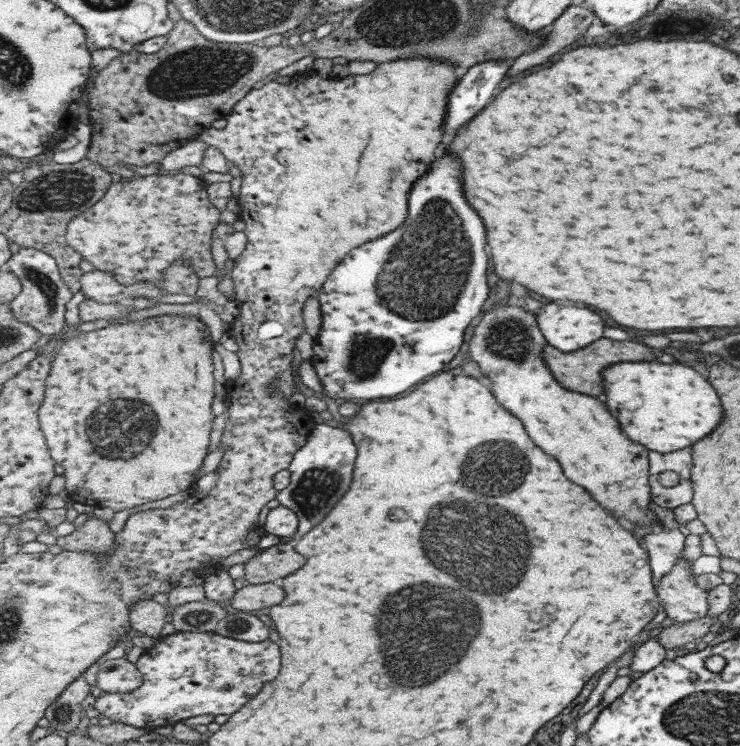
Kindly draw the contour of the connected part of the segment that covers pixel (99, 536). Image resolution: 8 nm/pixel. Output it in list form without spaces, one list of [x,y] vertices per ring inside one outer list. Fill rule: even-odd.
[[[91,517],[75,528],[70,535],[57,538],[57,544],[68,551],[89,551],[108,555],[115,550],[116,534],[100,517]]]

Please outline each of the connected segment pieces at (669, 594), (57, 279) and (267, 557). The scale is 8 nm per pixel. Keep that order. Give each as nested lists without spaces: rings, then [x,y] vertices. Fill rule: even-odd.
[[[681,554],[670,571],[654,584],[654,591],[660,600],[659,610],[665,612],[673,623],[701,619],[708,609],[706,592],[697,587],[691,565],[692,562]]]
[[[19,248],[6,265],[6,270],[17,274],[23,282],[20,295],[11,302],[15,318],[36,328],[46,339],[54,334],[64,333],[65,308],[73,298],[73,291],[63,280],[57,260],[37,248]]]
[[[281,542],[251,558],[245,564],[245,578],[249,584],[280,582],[303,568],[307,558],[297,552],[294,545],[295,542]]]

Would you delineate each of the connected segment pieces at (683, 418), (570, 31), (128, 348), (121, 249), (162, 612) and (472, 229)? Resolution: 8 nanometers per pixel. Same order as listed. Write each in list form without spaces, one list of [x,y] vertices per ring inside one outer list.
[[[659,362],[613,364],[605,372],[605,400],[617,412],[629,440],[648,451],[665,454],[685,447],[709,434],[721,420],[722,408],[713,388],[691,368]]]
[[[581,3],[569,7],[555,23],[552,24],[550,37],[537,50],[526,52],[514,60],[508,72],[509,76],[521,74],[533,66],[551,62],[551,58],[569,46],[577,38],[581,38],[594,19],[594,14]]]
[[[157,315],[137,321],[126,323],[111,323],[106,328],[97,331],[85,332],[80,336],[68,339],[55,354],[52,371],[47,384],[47,396],[40,408],[40,423],[44,429],[45,438],[48,440],[52,457],[59,465],[64,467],[66,490],[69,497],[76,502],[89,504],[94,507],[109,507],[121,512],[126,508],[141,506],[152,500],[163,500],[177,492],[187,492],[187,488],[193,484],[195,476],[203,460],[209,454],[211,444],[211,432],[213,432],[213,414],[211,406],[215,400],[215,364],[213,364],[213,334],[209,326],[203,322],[199,315]]]
[[[157,172],[114,182],[102,200],[69,224],[67,239],[81,253],[81,257],[96,269],[113,273],[121,284],[138,286],[145,283],[163,283],[168,269],[181,262],[195,269],[200,278],[215,275],[217,266],[211,254],[213,232],[223,229],[221,211],[211,204],[207,187],[199,177],[178,172]]]
[[[140,600],[131,609],[132,628],[144,635],[159,637],[163,626],[171,617],[171,610],[167,605],[151,600]]]
[[[441,156],[437,158],[437,164],[433,164],[433,170],[422,176],[421,180],[413,188],[413,196],[409,196],[409,220],[403,224],[401,230],[395,230],[375,242],[369,242],[367,248],[357,248],[353,256],[347,256],[343,264],[337,266],[337,272],[329,278],[329,282],[324,284],[318,293],[320,310],[322,311],[322,323],[318,336],[313,344],[313,356],[309,359],[313,364],[314,370],[323,384],[325,392],[323,395],[334,399],[341,398],[346,400],[375,400],[385,398],[385,396],[395,396],[403,394],[405,390],[413,388],[421,380],[429,378],[431,374],[443,370],[459,352],[463,346],[465,330],[483,312],[483,306],[489,298],[489,252],[487,252],[487,230],[481,220],[481,216],[469,206],[465,194],[463,194],[463,184],[461,184],[461,160],[455,156]]]

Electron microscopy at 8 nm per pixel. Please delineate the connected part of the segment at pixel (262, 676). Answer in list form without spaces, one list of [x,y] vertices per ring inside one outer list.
[[[215,631],[212,632],[175,632],[171,635],[167,635],[165,638],[161,638],[158,643],[153,647],[144,651],[143,655],[136,662],[137,668],[143,673],[143,686],[137,688],[135,692],[131,692],[131,695],[116,694],[112,696],[109,693],[103,693],[97,695],[95,708],[99,712],[100,717],[105,721],[121,722],[133,727],[138,727],[145,730],[152,730],[156,727],[163,727],[173,725],[177,723],[189,720],[189,718],[197,718],[204,715],[227,715],[231,716],[235,712],[241,711],[245,708],[245,704],[249,704],[251,699],[257,697],[257,694],[261,694],[263,690],[263,684],[265,682],[271,682],[277,678],[279,670],[281,670],[281,650],[277,646],[278,642],[276,638],[268,638],[265,642],[253,642],[245,640],[237,640],[236,637],[221,636]]]

